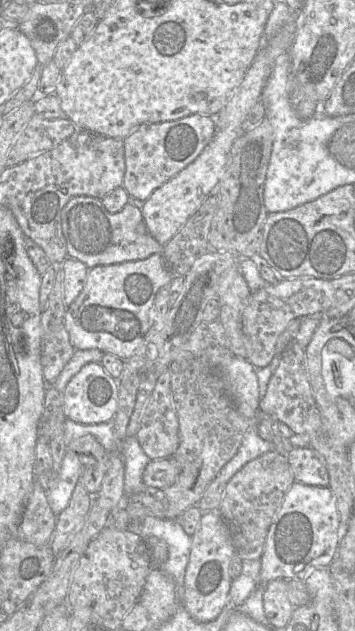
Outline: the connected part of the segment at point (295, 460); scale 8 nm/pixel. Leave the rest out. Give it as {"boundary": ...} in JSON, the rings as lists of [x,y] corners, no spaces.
{"boundary":[[[311,447],[290,448],[287,460],[297,482],[329,487],[329,473],[323,458]]]}

